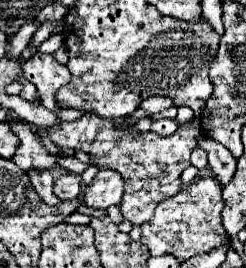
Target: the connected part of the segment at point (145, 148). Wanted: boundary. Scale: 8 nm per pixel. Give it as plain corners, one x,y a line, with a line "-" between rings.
86,113
78,121
72,123
62,121
60,125
50,127
48,137
52,139
54,145
62,149
68,147
88,153
92,165
98,169
118,171
126,185
126,195
124,195
124,203
120,203
120,209
132,225
142,225
152,217
156,205
162,199
176,195
182,189
180,175
186,167
190,167
190,153
196,147
196,137
200,133
202,133
200,123
192,121
180,125
178,131
170,137
160,137
152,131
140,137
132,137
130,127
116,127
110,119
102,119
94,113

